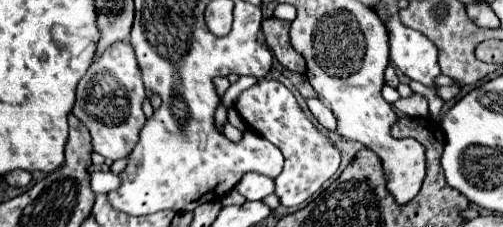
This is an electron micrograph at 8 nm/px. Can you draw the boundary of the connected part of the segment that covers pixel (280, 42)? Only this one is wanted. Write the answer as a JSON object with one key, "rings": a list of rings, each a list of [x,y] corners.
{"rings":[[[270,17],[262,23],[262,31],[266,37],[266,43],[270,47],[270,51],[274,53],[274,57],[288,69],[294,73],[304,73],[304,59],[292,49],[290,41],[288,41],[288,29],[290,23],[288,21],[280,21],[276,17]]]}

